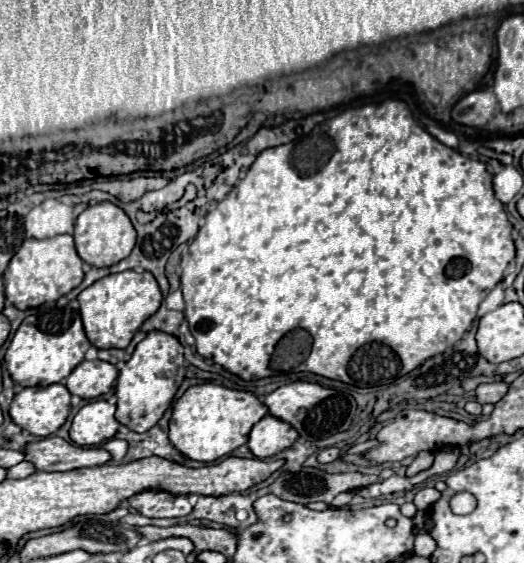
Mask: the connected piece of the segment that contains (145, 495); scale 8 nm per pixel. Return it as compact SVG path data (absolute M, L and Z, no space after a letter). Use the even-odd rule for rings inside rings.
M143 490L127 498L127 504L149 518L181 518L191 512L191 504L185 496L175 496L167 490Z

